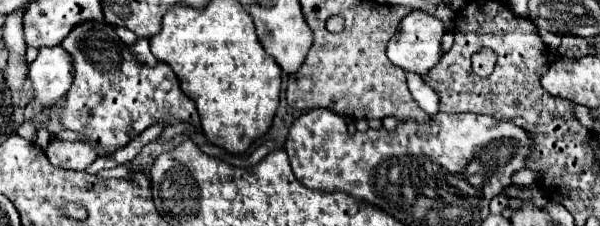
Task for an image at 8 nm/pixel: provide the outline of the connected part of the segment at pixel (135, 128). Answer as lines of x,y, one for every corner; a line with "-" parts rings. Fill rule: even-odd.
97,21
81,23
67,35
61,45
69,51
75,65
75,81
67,93
61,121
67,129
85,135
95,145
53,141
45,151
51,165
83,171
97,159
95,147
125,147
131,139
135,139
155,123
161,123
165,127
189,123
197,131
201,131
197,109
193,101
187,99
185,93
181,93
173,69
169,69
169,65
165,63
159,63
157,67
137,63
129,47
117,37
111,25

